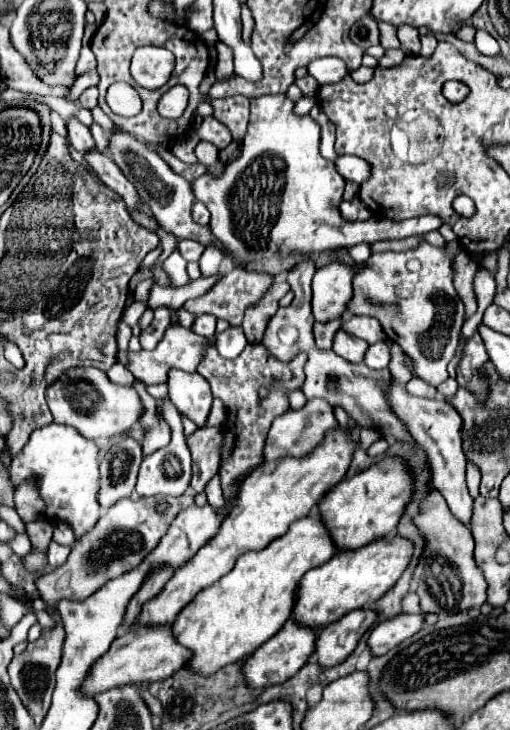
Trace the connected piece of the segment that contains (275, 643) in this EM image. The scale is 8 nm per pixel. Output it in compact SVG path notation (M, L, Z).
M287 621L269 641L265 641L257 651L253 651L253 655L247 659L243 673L247 677L247 683L257 689L257 687L267 687L267 685L275 685L275 683L283 683L289 677L293 677L305 663L307 659L313 655L315 651L315 639L317 639L317 631L305 625L299 625L297 621Z

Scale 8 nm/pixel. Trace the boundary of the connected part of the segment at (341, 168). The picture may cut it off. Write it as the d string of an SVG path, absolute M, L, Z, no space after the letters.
M337 157L335 161L335 167L337 167L337 173L345 179L345 181L351 181L351 183L363 183L367 177L369 177L369 163L367 161L361 161L359 157Z

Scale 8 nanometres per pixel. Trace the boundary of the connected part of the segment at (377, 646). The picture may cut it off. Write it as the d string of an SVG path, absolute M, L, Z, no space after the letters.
M401 613L401 615L393 617L393 619L381 621L371 631L371 635L367 639L367 649L371 651L373 657L385 655L387 651L397 647L405 639L413 637L421 627L423 627L423 615Z

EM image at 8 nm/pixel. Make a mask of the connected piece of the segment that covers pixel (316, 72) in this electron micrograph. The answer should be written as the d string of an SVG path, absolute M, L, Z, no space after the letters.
M323 57L323 59L311 61L307 65L307 73L313 75L319 81L319 85L325 85L325 83L341 81L347 75L347 69L341 63L341 59L337 59L337 57Z

